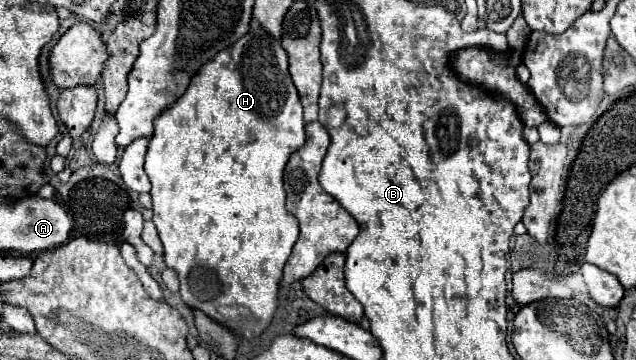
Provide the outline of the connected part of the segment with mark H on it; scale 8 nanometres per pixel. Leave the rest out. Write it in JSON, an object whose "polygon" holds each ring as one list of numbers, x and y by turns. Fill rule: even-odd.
{"polygon":[[253,27,249,35,241,37,231,49,219,53,219,57,215,57,215,61,211,61,211,65,205,65,199,73,199,77,195,77,195,81,191,81,187,93,175,101,175,107,165,109,157,119,155,119,155,135,149,141,149,151,147,151,147,159,145,159,145,171,151,179,151,197,153,197,153,223,159,231,161,243,163,243,163,261,169,269,177,271,177,277,181,281,181,297,185,303,189,303,191,309,199,309,205,315,209,315,211,319,215,319,219,325,231,329,235,335,245,337,247,341,257,339,269,325,273,319,273,313,277,309,279,303,279,283,283,277,283,265,287,261,287,257,291,255,291,249,297,241,299,235,299,223,295,219,295,215,291,215,285,209,285,189,283,189,283,169,287,159,291,157,291,153,295,149,299,149,299,145,303,145,305,141,305,123,303,123,303,113,301,113,301,105,299,105,299,95,295,93,295,85,291,81,289,75,289,61,287,61,287,51,281,47,281,43,277,39,273,39,271,35,267,35,265,29,261,27],[195,267,201,267,205,271,213,271,217,281,219,281,219,293,217,297,209,299,209,301,199,301,191,289,189,289,189,275]]}

